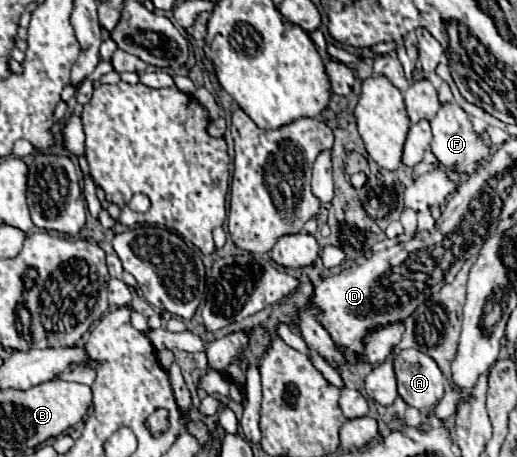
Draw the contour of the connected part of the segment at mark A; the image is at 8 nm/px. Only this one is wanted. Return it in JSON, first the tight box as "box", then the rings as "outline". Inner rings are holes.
{"box":[394,349,446,409],"outline":[[[404,349],[394,357],[398,395],[406,405],[422,409],[440,403],[446,377],[432,357],[418,349]]]}

